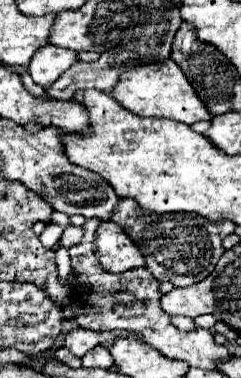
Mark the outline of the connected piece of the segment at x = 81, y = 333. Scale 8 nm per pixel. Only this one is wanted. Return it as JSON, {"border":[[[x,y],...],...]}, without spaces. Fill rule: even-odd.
{"border":[[[76,328],[76,330],[70,330],[66,334],[66,340],[64,340],[64,346],[78,358],[82,358],[88,350],[92,350],[97,345],[103,344],[108,341],[114,341],[117,338],[132,337],[137,341],[141,341],[136,335],[129,334],[124,330],[112,330],[108,332],[90,332],[90,330],[82,330],[82,328]]]}

